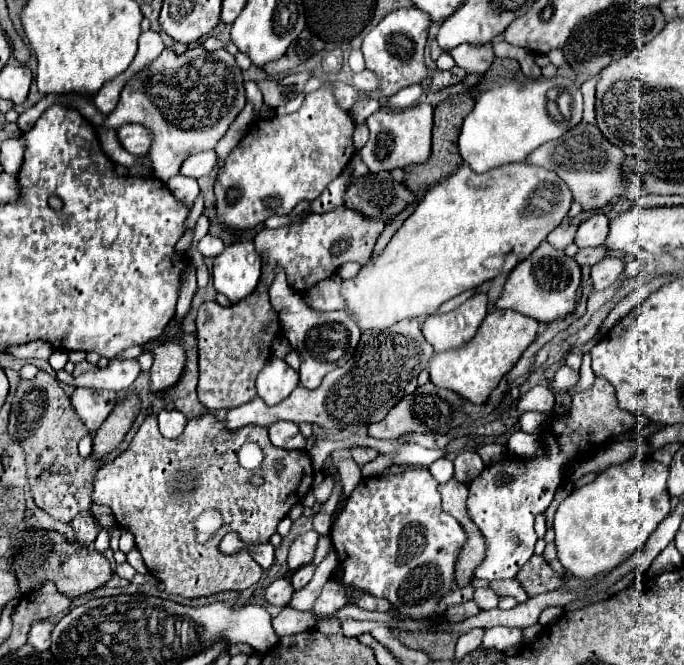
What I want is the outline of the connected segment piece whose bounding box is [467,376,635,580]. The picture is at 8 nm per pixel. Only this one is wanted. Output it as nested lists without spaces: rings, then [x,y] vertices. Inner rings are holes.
[[[595,376],[595,382],[589,390],[575,392],[571,396],[569,412],[553,418],[541,432],[545,440],[545,454],[539,458],[505,458],[497,464],[487,466],[471,484],[469,484],[469,516],[479,526],[481,534],[487,540],[485,560],[475,570],[477,578],[483,580],[501,580],[515,578],[519,568],[533,556],[537,534],[533,530],[533,520],[537,514],[543,514],[561,482],[567,478],[567,464],[573,464],[579,458],[589,456],[595,448],[601,448],[609,438],[633,430],[635,416],[617,406],[615,390],[611,382]]]

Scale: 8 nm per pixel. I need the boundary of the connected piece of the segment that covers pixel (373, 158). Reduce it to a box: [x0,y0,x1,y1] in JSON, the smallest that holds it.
[359,104,433,172]

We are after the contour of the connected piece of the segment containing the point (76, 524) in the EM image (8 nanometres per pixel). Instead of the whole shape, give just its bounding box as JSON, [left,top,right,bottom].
[73,512,99,546]

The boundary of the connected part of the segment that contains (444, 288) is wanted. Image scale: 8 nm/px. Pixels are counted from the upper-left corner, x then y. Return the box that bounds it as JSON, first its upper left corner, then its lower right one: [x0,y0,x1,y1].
[343,162,571,330]

